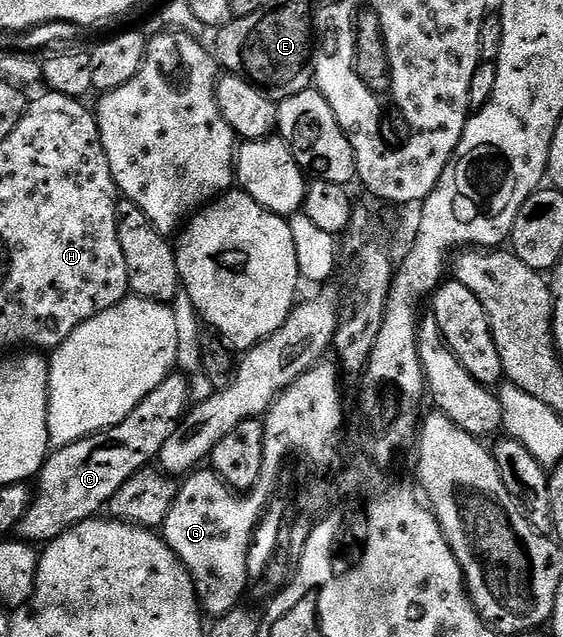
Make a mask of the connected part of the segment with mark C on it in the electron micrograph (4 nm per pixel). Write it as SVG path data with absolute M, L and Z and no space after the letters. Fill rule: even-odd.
M169 374L159 386L150 390L150 394L146 394L146 398L142 398L142 402L138 402L138 406L134 410L130 410L130 414L125 420L118 422L118 426L96 432L70 446L55 449L40 468L38 477L40 489L38 487L35 489L30 510L26 510L26 514L19 524L19 539L43 546L50 540L56 540L75 524L93 519L97 514L103 513L108 507L110 498L114 498L114 494L118 494L118 490L122 490L122 486L126 486L130 477L149 467L157 459L162 446L174 434L185 413L188 412L191 400L192 385L189 377L184 374Z

